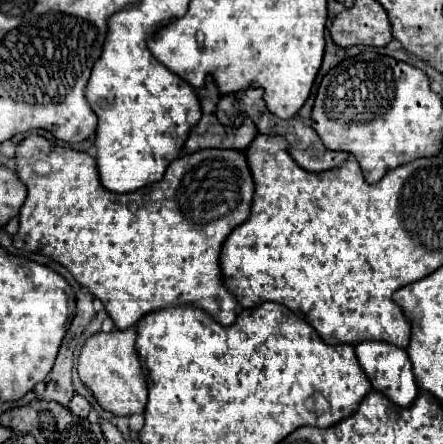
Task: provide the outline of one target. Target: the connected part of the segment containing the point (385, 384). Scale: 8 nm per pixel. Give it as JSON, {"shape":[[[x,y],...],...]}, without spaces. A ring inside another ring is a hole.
{"shape":[[[363,341],[355,345],[355,353],[373,389],[383,391],[383,395],[389,395],[389,399],[401,407],[409,407],[415,401],[415,397],[419,395],[419,387],[417,387],[413,367],[411,367],[411,361],[405,349],[395,347],[391,343],[383,343],[383,341]]]}

